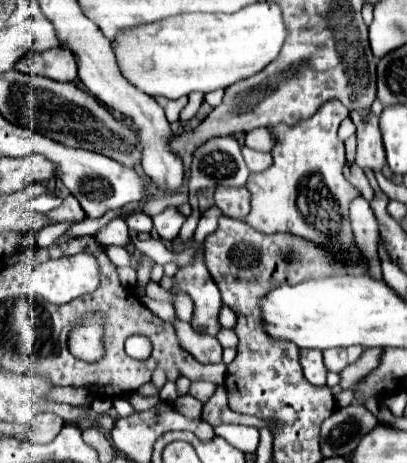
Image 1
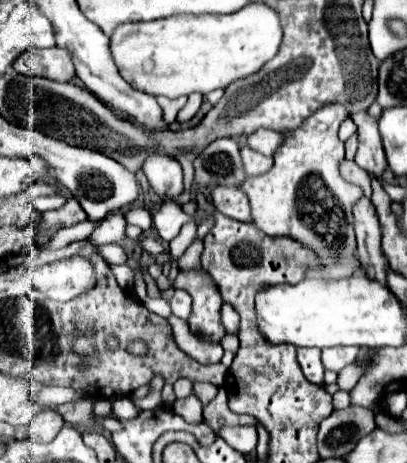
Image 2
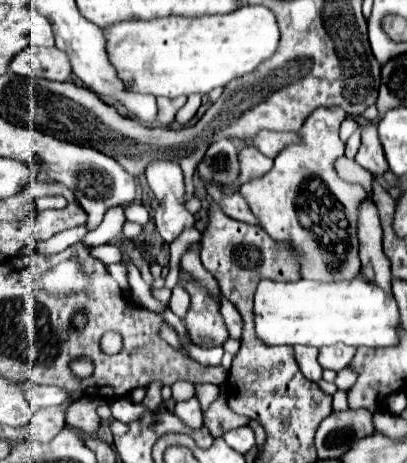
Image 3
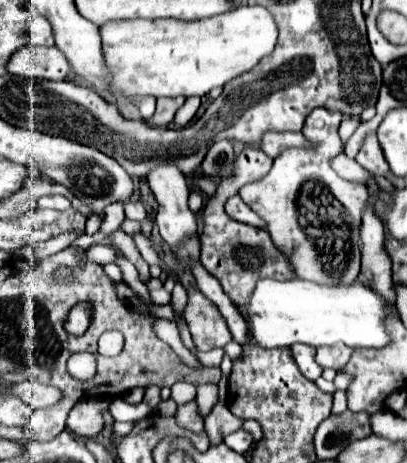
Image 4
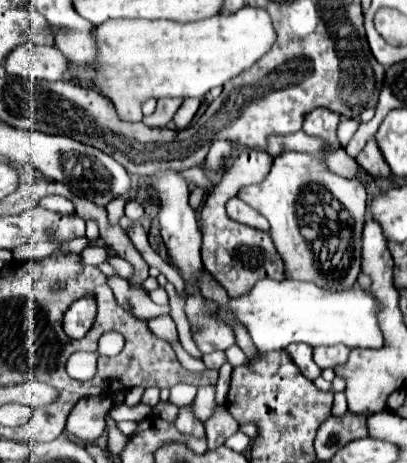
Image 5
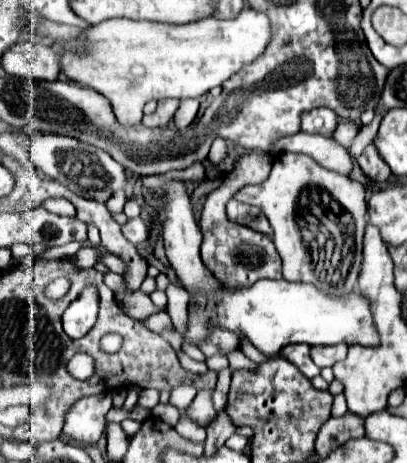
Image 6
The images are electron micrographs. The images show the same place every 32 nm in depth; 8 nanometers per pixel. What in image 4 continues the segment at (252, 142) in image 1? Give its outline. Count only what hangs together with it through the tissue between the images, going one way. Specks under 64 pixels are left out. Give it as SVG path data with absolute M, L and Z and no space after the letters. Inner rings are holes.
M266 132L264 136L262 136L262 140L260 140L260 150L266 154L266 156L270 156L270 158L276 158L282 150L286 150L286 148L292 148L292 146L296 146L296 148L306 148L306 138L300 134L300 132Z

